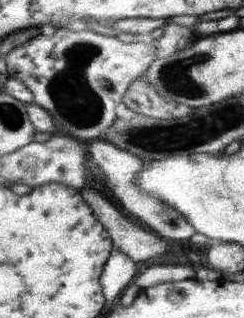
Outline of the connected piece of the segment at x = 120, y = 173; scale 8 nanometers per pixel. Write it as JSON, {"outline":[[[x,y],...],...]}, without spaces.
{"outline":[[[104,137],[90,139],[88,141],[90,163],[98,165],[106,175],[107,184],[110,186],[112,195],[116,202],[120,203],[120,207],[124,207],[124,211],[128,211],[130,215],[136,215],[138,219],[142,219],[142,223],[147,225],[149,231],[156,233],[164,239],[190,239],[197,231],[190,225],[190,222],[176,209],[171,208],[166,202],[161,199],[150,197],[150,194],[143,192],[140,188],[134,185],[135,175],[145,168],[145,160],[142,158],[122,151],[119,147],[112,145]]]}

